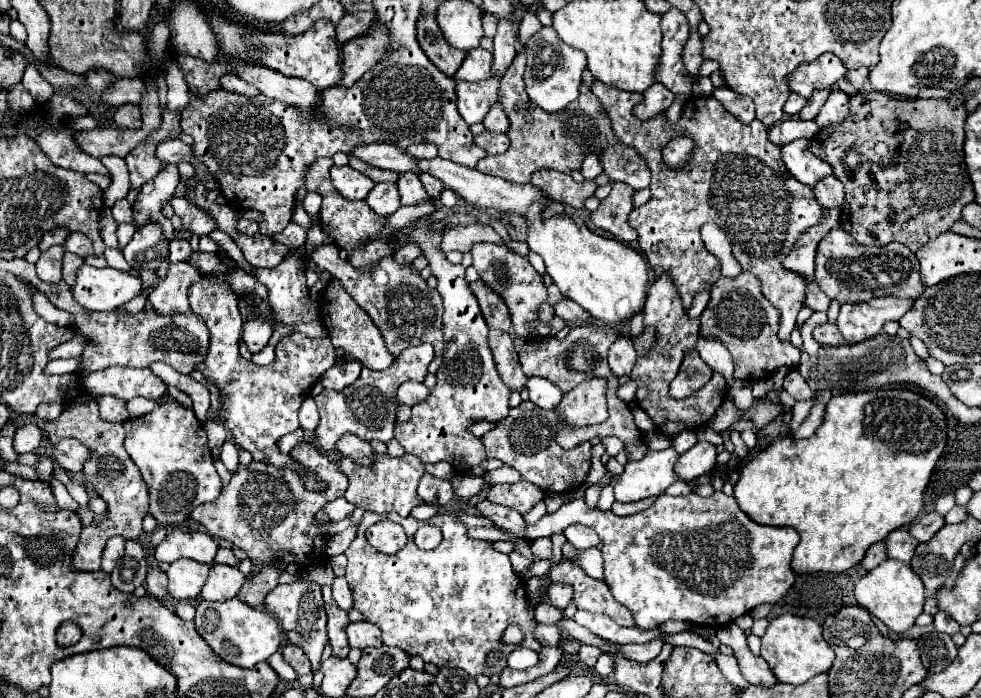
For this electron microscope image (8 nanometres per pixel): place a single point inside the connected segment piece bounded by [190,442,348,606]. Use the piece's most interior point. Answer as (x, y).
(267, 511)

